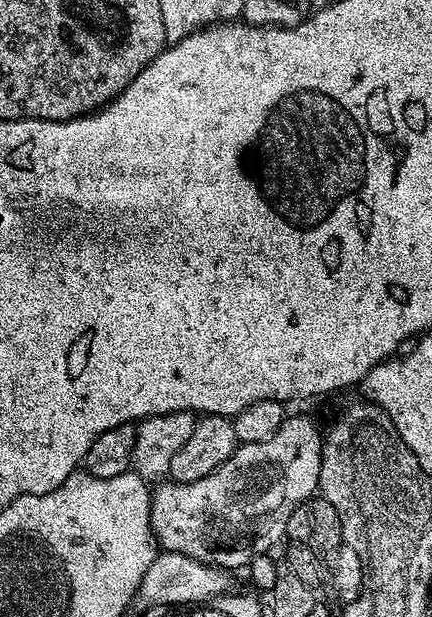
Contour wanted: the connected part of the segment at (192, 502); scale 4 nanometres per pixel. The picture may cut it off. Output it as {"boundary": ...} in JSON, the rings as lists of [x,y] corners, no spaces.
{"boundary":[[[287,416],[282,426],[260,443],[239,444],[234,453],[204,479],[196,483],[180,483],[166,479],[150,495],[150,526],[154,539],[165,552],[188,555],[205,565],[218,565],[227,571],[249,566],[253,557],[271,552],[270,548],[285,538],[288,515],[296,507],[307,504],[319,492],[318,480],[322,466],[322,443],[318,425],[310,417]]]}

